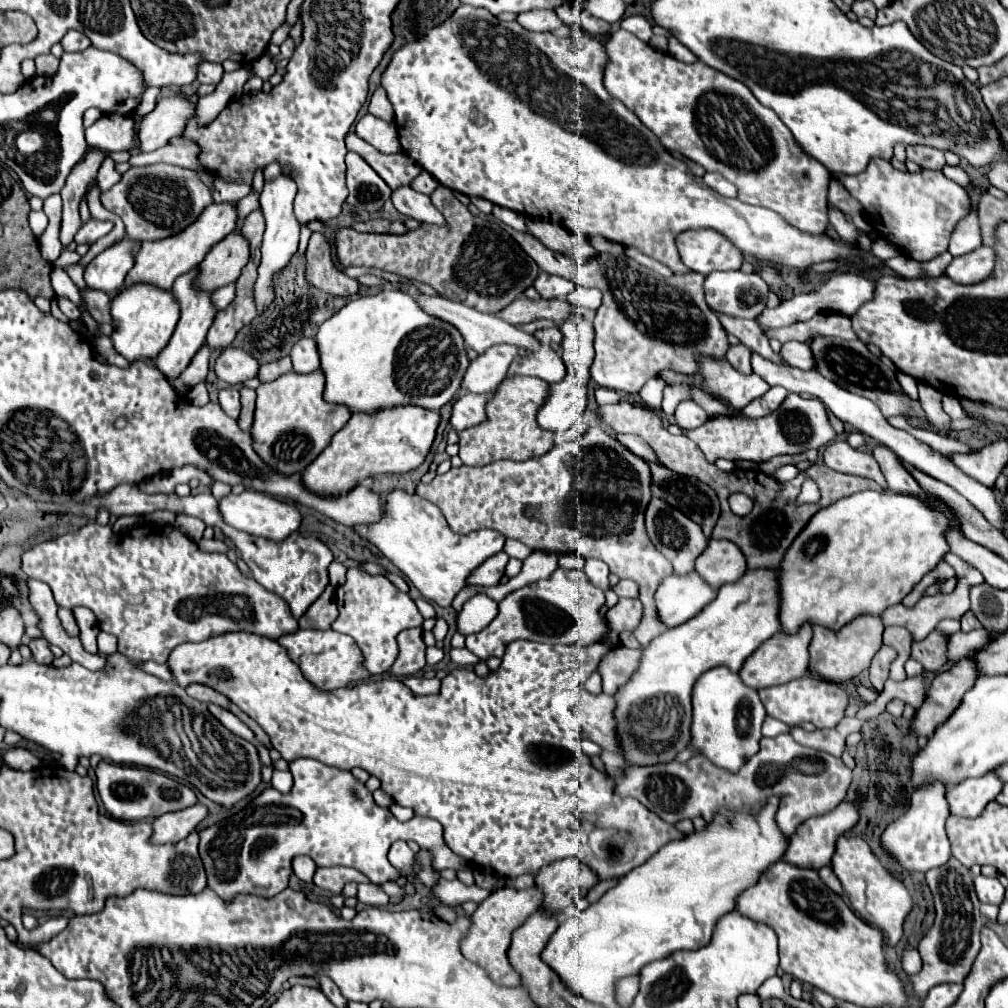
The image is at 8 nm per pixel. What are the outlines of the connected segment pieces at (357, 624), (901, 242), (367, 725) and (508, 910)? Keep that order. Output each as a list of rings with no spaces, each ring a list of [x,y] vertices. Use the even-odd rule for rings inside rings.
[[[361,569],[347,571],[347,581],[337,589],[339,617],[333,621],[331,629],[351,635],[363,653],[363,667],[371,675],[383,675],[391,669],[397,659],[397,635],[407,627],[421,627],[423,617],[417,611],[413,599],[393,587],[383,575],[367,575]]]
[[[871,159],[859,175],[833,175],[861,203],[867,223],[897,249],[915,259],[931,261],[947,251],[953,227],[969,213],[969,195],[963,187],[947,179],[941,171],[919,169],[915,173],[899,171],[885,159]]]
[[[245,631],[215,635],[199,643],[181,643],[171,651],[169,667],[181,687],[197,681],[211,685],[215,691],[229,697],[263,727],[271,745],[285,761],[311,757],[339,769],[363,767],[369,775],[379,777],[381,789],[391,795],[395,803],[411,807],[415,815],[439,821],[443,825],[445,845],[475,867],[487,867],[505,877],[517,877],[523,873],[535,875],[541,867],[557,859],[579,857],[599,875],[599,879],[607,879],[613,875],[623,877],[633,867],[645,863],[665,843],[683,837],[675,825],[661,821],[639,801],[617,797],[613,793],[611,777],[599,773],[581,749],[585,731],[573,713],[571,697],[584,689],[587,677],[599,667],[609,651],[611,647],[605,643],[579,649],[569,645],[513,641],[507,647],[497,673],[481,679],[473,671],[455,669],[443,679],[437,695],[425,697],[415,695],[407,685],[391,677],[323,691],[303,677],[301,669],[287,657],[285,647],[279,645],[279,641]],[[595,827],[617,829],[637,841],[633,857],[621,863],[621,871],[615,871],[615,867],[597,859],[591,851],[589,833]]]
[[[533,885],[529,889],[513,889],[513,887],[503,887],[493,891],[481,905],[479,909],[471,915],[473,925],[469,935],[461,941],[461,953],[465,955],[467,961],[477,963],[479,967],[483,967],[489,977],[497,983],[497,985],[505,985],[505,987],[519,987],[521,977],[519,973],[513,971],[513,967],[509,965],[507,959],[507,949],[511,945],[511,933],[523,925],[523,921],[535,913],[543,903],[543,893]]]

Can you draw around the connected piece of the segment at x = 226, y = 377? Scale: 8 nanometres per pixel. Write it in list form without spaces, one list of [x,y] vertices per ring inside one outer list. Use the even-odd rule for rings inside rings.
[[[235,347],[223,349],[221,357],[215,363],[217,377],[229,385],[241,385],[243,381],[257,377],[257,369],[259,363],[249,353]]]

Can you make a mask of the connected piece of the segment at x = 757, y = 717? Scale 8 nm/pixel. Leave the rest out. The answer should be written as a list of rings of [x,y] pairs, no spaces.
[[[713,667],[705,671],[691,693],[693,703],[693,745],[717,767],[737,771],[751,755],[759,751],[761,725],[767,717],[765,707],[755,689],[747,687],[729,667]]]

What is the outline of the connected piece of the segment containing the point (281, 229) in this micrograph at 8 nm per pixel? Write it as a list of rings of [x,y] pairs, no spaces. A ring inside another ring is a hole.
[[[279,175],[271,181],[265,181],[263,185],[263,201],[261,201],[261,209],[267,221],[267,229],[263,235],[263,247],[261,247],[261,265],[259,265],[259,277],[255,281],[255,303],[257,303],[257,311],[265,309],[265,305],[269,305],[269,301],[273,301],[273,273],[277,269],[283,269],[291,255],[297,251],[299,247],[299,221],[293,215],[293,199],[297,195],[297,183],[289,177],[289,175]]]

